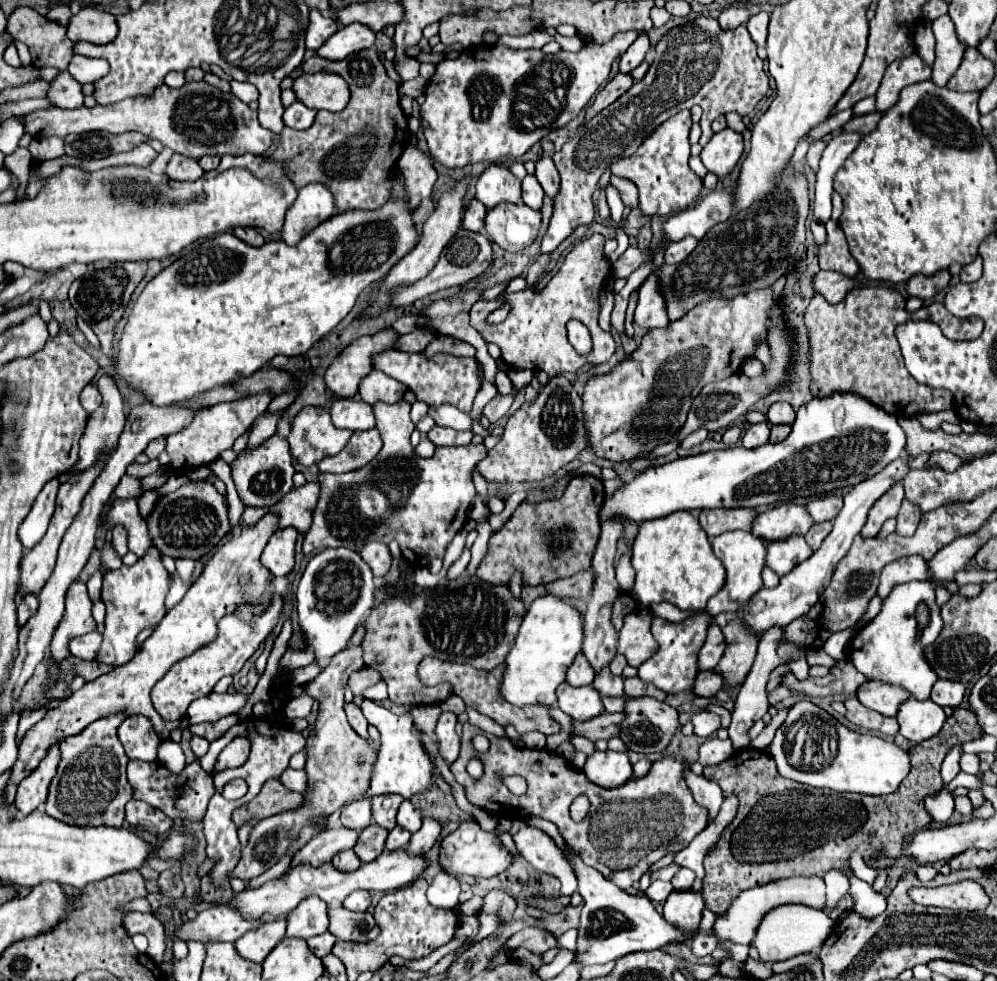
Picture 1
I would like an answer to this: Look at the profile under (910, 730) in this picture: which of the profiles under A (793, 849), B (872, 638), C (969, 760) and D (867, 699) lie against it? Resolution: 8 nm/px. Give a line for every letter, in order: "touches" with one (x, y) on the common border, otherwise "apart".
A: touches (934, 734)
B: touches (919, 699)
C: apart
D: touches (900, 706)

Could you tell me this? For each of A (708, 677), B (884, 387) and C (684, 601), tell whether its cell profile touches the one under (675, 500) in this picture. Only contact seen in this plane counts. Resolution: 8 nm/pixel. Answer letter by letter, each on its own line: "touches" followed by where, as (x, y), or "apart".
A: apart
B: touches (860, 397)
C: touches (666, 516)

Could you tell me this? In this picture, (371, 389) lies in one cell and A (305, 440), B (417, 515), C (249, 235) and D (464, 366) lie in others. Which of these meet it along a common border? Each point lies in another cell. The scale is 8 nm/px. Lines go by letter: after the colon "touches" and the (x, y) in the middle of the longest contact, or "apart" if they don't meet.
A: apart
B: touches (388, 402)
C: apart
D: touches (391, 377)

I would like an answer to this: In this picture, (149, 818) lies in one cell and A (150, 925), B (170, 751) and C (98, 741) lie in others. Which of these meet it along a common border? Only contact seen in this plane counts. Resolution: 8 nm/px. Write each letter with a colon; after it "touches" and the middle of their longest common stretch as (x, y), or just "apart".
A: apart
B: apart
C: touches (124, 808)

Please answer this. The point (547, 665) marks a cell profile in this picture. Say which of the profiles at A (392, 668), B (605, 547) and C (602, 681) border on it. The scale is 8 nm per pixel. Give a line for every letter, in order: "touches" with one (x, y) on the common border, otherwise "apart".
A: touches (515, 637)
B: touches (582, 631)
C: apart

